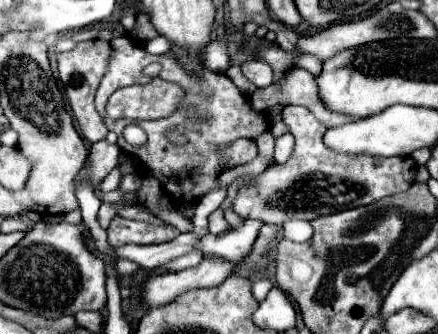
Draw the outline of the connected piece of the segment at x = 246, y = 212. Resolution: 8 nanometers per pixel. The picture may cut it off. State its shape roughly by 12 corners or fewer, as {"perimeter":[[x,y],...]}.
{"perimeter":[[285,106],[285,164],[245,174],[233,212],[277,226],[413,184],[409,156],[337,156],[327,126]]}

